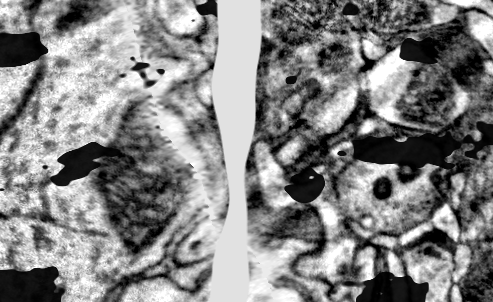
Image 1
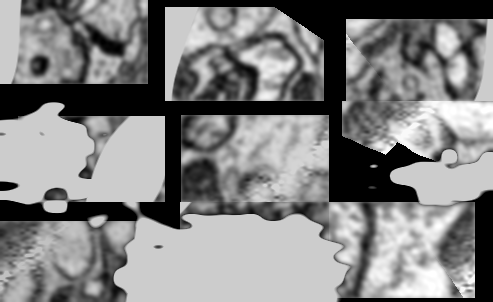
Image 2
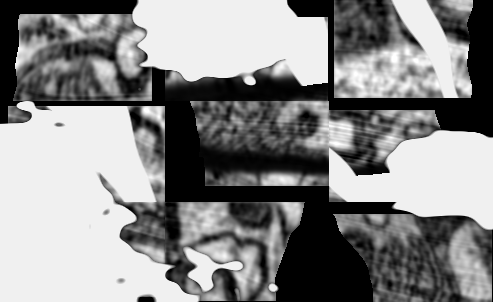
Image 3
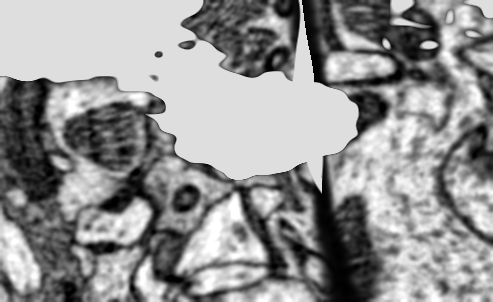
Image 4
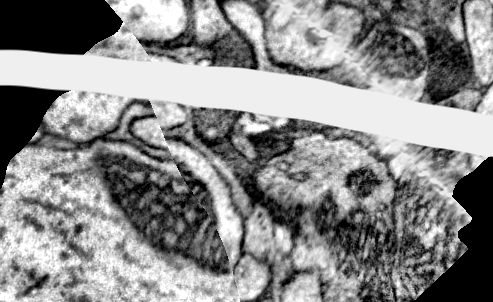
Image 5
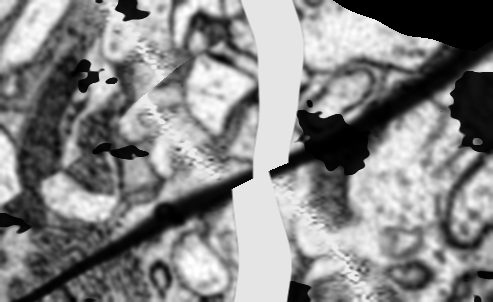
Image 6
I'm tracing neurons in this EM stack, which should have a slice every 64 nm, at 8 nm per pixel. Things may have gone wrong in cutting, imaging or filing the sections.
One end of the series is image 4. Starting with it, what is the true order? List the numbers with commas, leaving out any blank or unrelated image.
4, 6, 3, 2, 5, 1

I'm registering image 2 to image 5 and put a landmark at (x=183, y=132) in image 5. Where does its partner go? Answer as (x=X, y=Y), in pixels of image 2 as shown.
(x=59, y=278)

